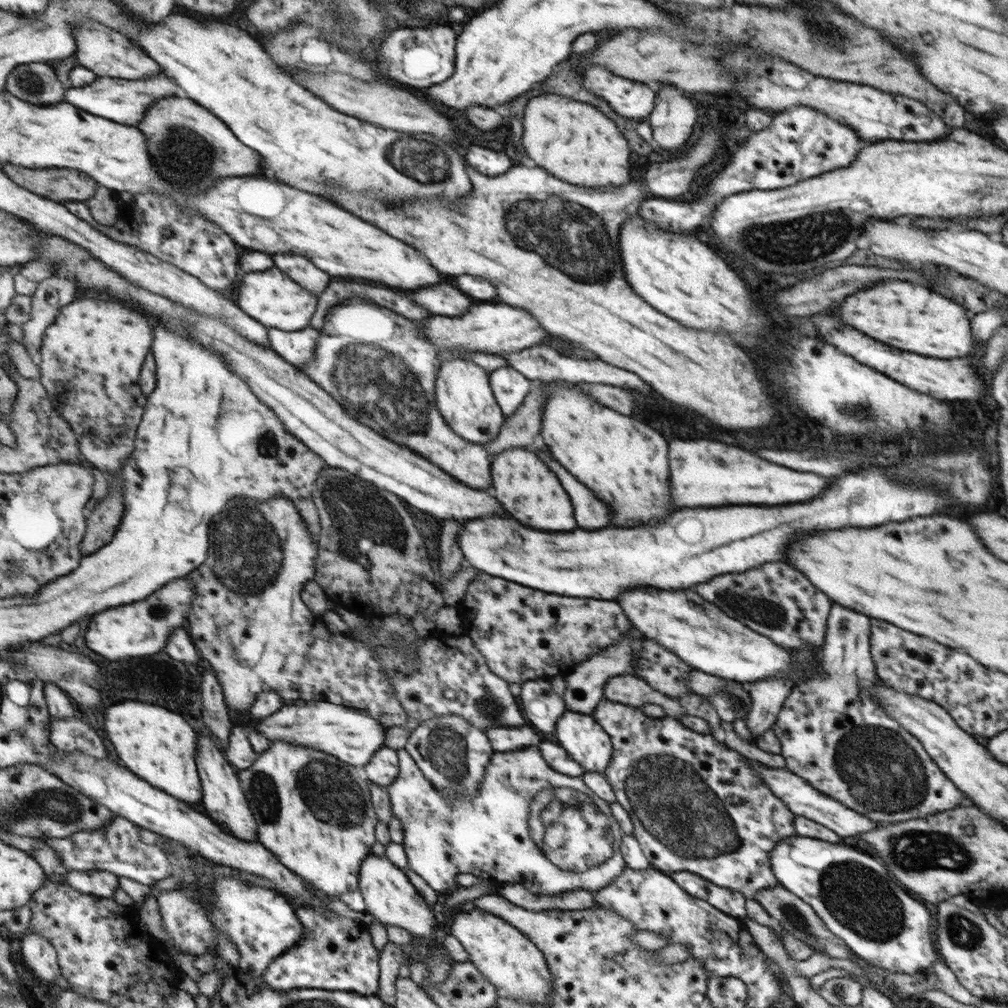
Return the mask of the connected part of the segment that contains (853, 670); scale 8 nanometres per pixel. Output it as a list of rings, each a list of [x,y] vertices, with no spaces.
[[[833,603],[821,648],[823,658],[819,661],[819,670],[823,672],[793,686],[770,727],[779,740],[785,769],[825,796],[878,823],[898,823],[962,806],[965,794],[943,774],[920,741],[877,704],[873,687],[878,686],[878,677],[870,637],[870,617]]]

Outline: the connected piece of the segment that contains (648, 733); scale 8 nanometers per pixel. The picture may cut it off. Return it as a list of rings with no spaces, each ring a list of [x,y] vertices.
[[[602,698],[595,710],[591,712],[591,716],[595,718],[598,725],[604,729],[611,738],[613,754],[612,760],[609,762],[607,769],[602,773],[603,778],[607,780],[610,788],[615,794],[615,801],[617,801],[629,815],[631,824],[633,826],[632,836],[638,842],[639,848],[643,856],[649,862],[650,867],[661,871],[664,874],[673,872],[687,871],[693,874],[704,877],[705,880],[712,881],[719,887],[728,888],[737,892],[743,893],[745,898],[754,898],[757,891],[764,890],[767,887],[775,887],[779,882],[775,874],[771,870],[771,856],[773,847],[781,842],[781,839],[793,838],[796,834],[794,826],[795,816],[789,812],[787,805],[777,797],[775,793],[764,783],[764,780],[754,770],[746,764],[745,760],[740,758],[740,754],[733,749],[729,749],[720,739],[720,736],[713,734],[697,734],[689,728],[685,728],[681,722],[673,717],[659,717],[649,718],[645,716],[639,707],[618,703],[617,701],[610,701]]]

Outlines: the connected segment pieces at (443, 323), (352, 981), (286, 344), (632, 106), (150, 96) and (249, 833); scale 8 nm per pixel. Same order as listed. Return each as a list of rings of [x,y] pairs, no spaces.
[[[477,302],[467,308],[461,316],[430,315],[421,319],[424,334],[439,349],[465,347],[465,350],[490,355],[509,354],[537,345],[548,334],[540,321],[523,307],[514,307],[503,302]]]
[[[297,906],[297,916],[305,924],[305,939],[292,950],[285,952],[264,973],[265,981],[282,992],[295,988],[317,988],[327,991],[359,993],[362,996],[376,995],[377,950],[371,946],[367,926],[351,922],[349,918],[335,913],[321,913],[309,907]]]
[[[307,327],[295,332],[285,332],[277,328],[269,328],[272,348],[279,352],[285,360],[293,365],[305,365],[317,357],[317,343],[319,343],[319,329]]]
[[[599,66],[587,68],[583,76],[591,80],[583,82],[583,86],[603,98],[615,113],[633,120],[645,120],[652,114],[653,92],[647,88],[649,85],[617,77]]]
[[[98,76],[98,80],[88,86],[71,87],[65,91],[65,102],[77,104],[77,108],[85,108],[87,112],[93,112],[95,116],[102,116],[119,124],[128,124],[135,127],[141,126],[141,121],[149,112],[149,107],[157,103],[159,99],[171,95],[181,96],[185,92],[171,78],[159,76],[150,80],[124,80]]]
[[[197,732],[199,740],[201,740],[201,748],[199,748],[199,756],[197,760],[201,762],[199,774],[201,776],[201,784],[204,785],[204,808],[208,812],[208,816],[213,818],[231,835],[249,842],[260,841],[260,824],[256,820],[256,814],[249,805],[248,797],[245,796],[243,784],[240,781],[234,766],[229,762],[226,753],[221,749],[220,745],[213,742],[213,738],[209,734]]]

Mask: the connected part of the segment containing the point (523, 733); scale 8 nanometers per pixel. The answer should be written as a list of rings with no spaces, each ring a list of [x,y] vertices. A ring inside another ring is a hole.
[[[527,724],[519,727],[495,725],[483,731],[487,734],[492,748],[499,752],[521,749],[521,746],[538,745],[542,740]]]

